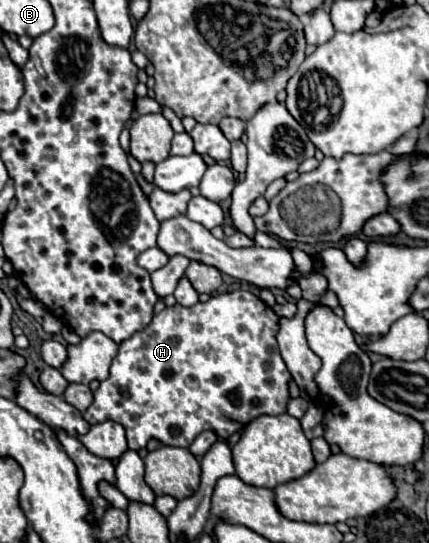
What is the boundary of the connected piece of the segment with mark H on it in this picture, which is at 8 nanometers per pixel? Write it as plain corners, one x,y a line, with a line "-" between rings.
250,291
220,293
192,307
166,307
144,331
120,343
108,379
94,391
94,403
82,417
90,425
104,421
120,423
126,429
128,447
138,451
146,447
150,439
158,439
162,445
188,449
202,431
214,431
218,437
228,439
244,431
258,415
282,415
290,401
288,383
292,375
288,375
284,359
280,351
276,351
276,323
280,323
280,317

